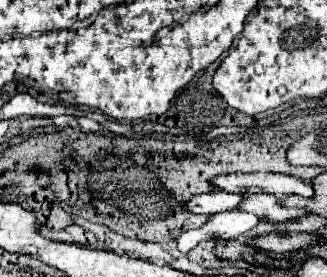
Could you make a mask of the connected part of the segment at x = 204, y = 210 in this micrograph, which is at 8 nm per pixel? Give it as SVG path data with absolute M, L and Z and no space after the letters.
M214 190L208 194L200 194L194 196L186 208L194 214L218 214L218 212L230 212L236 210L240 206L240 202L244 202L244 194L228 194L222 190Z

